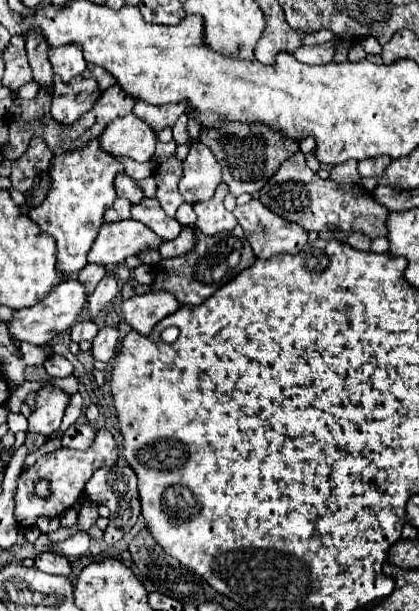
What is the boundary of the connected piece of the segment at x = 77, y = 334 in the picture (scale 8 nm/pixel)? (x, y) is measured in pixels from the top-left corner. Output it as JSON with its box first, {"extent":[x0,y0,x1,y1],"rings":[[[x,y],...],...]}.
{"extent":[71,321,99,343],"rings":[[[79,321],[73,329],[71,329],[71,341],[81,343],[81,341],[91,341],[97,335],[99,327],[93,321]]]}

